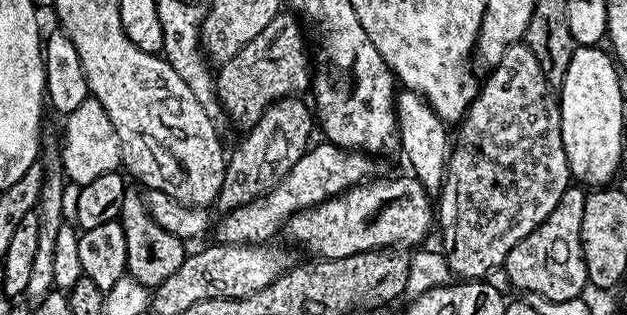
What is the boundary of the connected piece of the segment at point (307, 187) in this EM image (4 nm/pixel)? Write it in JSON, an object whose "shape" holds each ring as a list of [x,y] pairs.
{"shape":[[[327,142],[319,143],[313,143],[304,156],[294,162],[290,174],[286,174],[286,178],[282,178],[278,186],[270,189],[265,196],[223,213],[219,217],[221,220],[214,224],[215,239],[222,244],[269,243],[273,239],[271,236],[279,233],[295,212],[304,212],[316,204],[332,200],[340,193],[365,183],[373,175],[373,157],[369,153],[339,148]]]}

